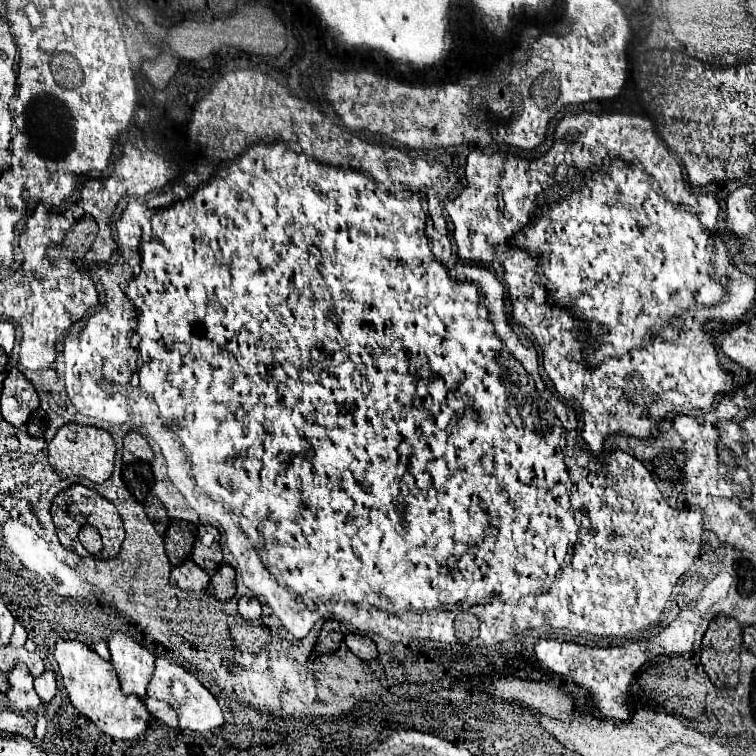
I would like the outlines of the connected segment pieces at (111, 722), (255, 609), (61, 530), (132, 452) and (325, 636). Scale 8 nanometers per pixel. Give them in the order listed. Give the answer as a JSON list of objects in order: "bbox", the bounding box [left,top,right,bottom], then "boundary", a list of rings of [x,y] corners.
[{"bbox":[54,640,148,740],"boundary":[[[58,640],[54,650],[54,660],[58,662],[64,688],[68,692],[70,702],[78,712],[90,718],[104,734],[116,740],[134,740],[140,736],[148,726],[148,710],[142,700],[126,700],[120,692],[118,678],[110,662],[102,660],[94,650],[90,650],[80,640]]]},{"bbox":[238,596,262,618],"boundary":[[[242,596],[238,600],[238,612],[242,618],[260,618],[262,606],[254,596]]]},{"bbox":[52,484,124,558],"boundary":[[[74,484],[74,486],[62,490],[52,502],[52,518],[54,518],[54,524],[56,524],[56,532],[58,532],[60,540],[62,540],[62,546],[72,548],[72,544],[74,544],[72,540],[76,540],[80,526],[92,524],[94,528],[98,528],[98,532],[102,536],[102,542],[106,546],[106,554],[98,554],[98,556],[100,558],[114,558],[120,552],[122,540],[124,540],[122,518],[120,518],[118,510],[114,508],[114,504],[108,502],[106,498],[102,498],[100,494],[96,494],[94,490],[90,490],[90,488],[82,486],[82,484]]]},{"bbox":[122,432,154,462],"boundary":[[[128,432],[124,436],[124,454],[122,454],[122,458],[124,458],[124,462],[136,462],[136,460],[152,462],[154,454],[152,454],[148,442],[138,432]]]},{"bbox":[316,620,344,654],"boundary":[[[326,620],[322,626],[322,632],[318,636],[318,642],[316,642],[316,650],[318,650],[318,654],[330,654],[342,644],[342,640],[344,640],[344,634],[342,634],[340,622]]]}]

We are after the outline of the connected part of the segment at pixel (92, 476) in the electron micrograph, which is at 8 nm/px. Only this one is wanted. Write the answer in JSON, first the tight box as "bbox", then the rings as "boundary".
{"bbox":[48,424,114,484],"boundary":[[[66,424],[62,426],[52,442],[48,444],[48,460],[50,466],[60,474],[60,476],[78,476],[86,478],[94,484],[102,484],[108,480],[114,468],[114,440],[106,430],[100,430],[96,426],[80,426],[80,424]]]}

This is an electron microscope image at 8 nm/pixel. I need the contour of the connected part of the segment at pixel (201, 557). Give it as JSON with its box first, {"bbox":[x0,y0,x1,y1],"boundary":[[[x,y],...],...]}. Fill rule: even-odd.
{"bbox":[192,526,222,572],"boundary":[[[198,526],[198,536],[192,548],[192,560],[206,572],[214,572],[218,568],[218,564],[222,562],[222,550],[220,550],[220,532],[216,530],[216,540],[212,546],[204,546],[200,542],[200,534],[202,534],[204,526]]]}

